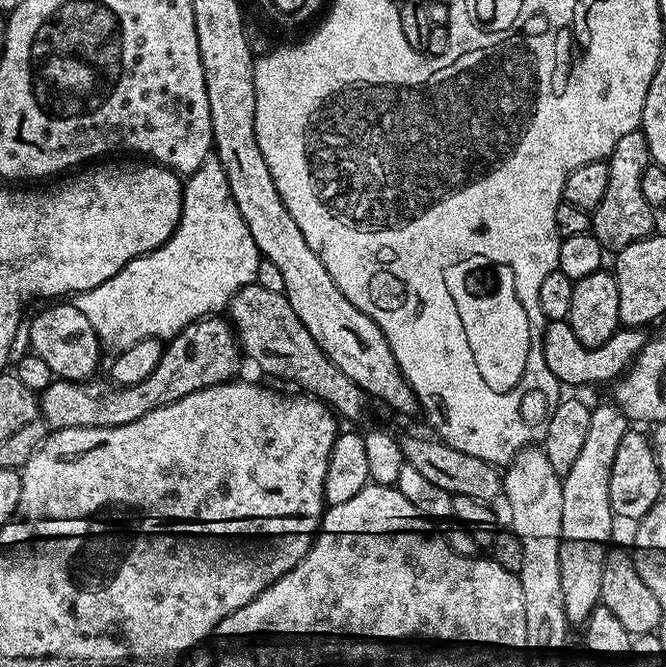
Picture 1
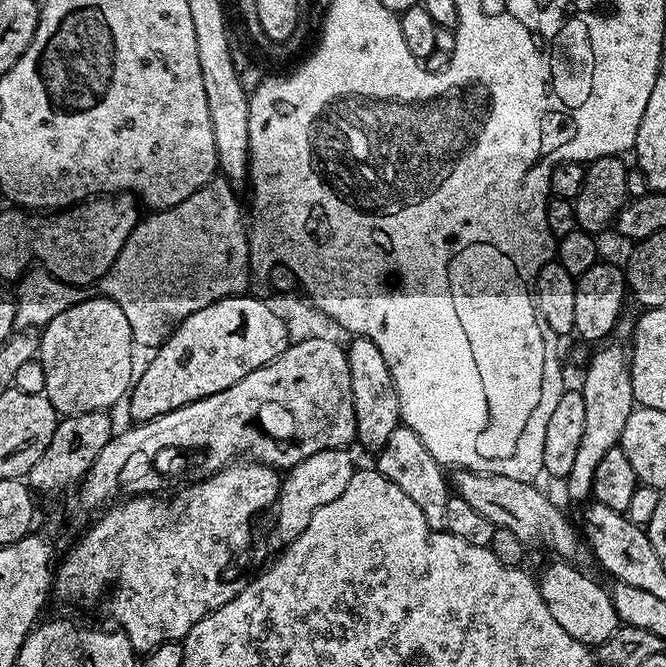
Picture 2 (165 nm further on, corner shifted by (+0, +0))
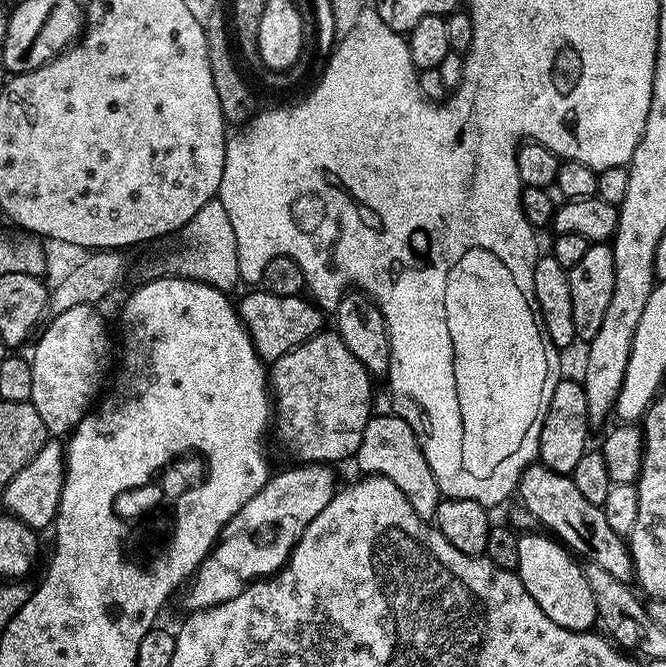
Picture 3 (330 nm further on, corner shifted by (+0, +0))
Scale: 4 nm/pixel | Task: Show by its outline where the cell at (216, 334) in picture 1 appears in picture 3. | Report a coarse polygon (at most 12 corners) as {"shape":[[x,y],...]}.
{"shape":[[248,290],[240,320],[265,362],[325,327],[303,295]]}

